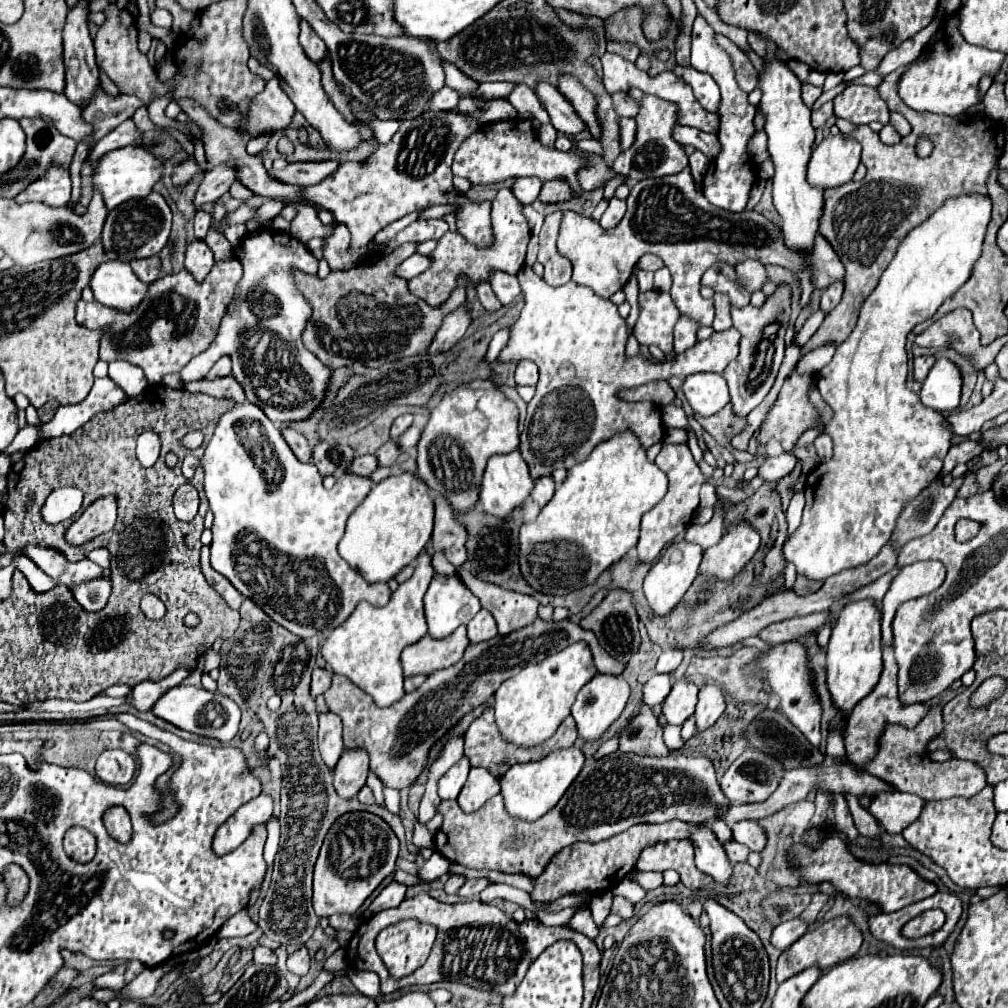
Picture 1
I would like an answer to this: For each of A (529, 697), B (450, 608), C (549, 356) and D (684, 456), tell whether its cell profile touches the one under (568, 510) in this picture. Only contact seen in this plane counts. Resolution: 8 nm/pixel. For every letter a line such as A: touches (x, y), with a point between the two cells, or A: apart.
A: apart
B: apart
C: touches (605, 440)
D: touches (656, 503)

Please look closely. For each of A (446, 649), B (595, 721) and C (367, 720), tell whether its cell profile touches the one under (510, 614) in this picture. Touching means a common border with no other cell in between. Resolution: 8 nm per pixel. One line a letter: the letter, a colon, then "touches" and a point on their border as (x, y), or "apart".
A: apart
B: apart
C: touches (517, 629)

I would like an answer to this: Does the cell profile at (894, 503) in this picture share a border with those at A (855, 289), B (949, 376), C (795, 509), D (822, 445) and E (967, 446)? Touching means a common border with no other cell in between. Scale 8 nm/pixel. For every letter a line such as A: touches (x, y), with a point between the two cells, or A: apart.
A: touches (896, 251)
B: touches (928, 406)
C: touches (801, 516)
D: touches (833, 447)
E: touches (943, 460)

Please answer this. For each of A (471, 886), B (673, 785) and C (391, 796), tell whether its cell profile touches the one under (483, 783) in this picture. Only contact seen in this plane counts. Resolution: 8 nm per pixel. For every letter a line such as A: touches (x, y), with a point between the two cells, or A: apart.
A: apart
B: touches (474, 810)
C: apart

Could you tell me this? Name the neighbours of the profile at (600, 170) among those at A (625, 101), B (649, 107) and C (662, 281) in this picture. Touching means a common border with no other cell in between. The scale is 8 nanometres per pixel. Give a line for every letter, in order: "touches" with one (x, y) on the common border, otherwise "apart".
A: apart
B: touches (611, 169)
C: apart

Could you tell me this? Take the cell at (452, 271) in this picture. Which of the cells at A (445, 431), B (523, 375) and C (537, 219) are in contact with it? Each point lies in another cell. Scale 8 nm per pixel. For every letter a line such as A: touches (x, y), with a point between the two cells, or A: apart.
A: apart
B: apart
C: touches (526, 219)

